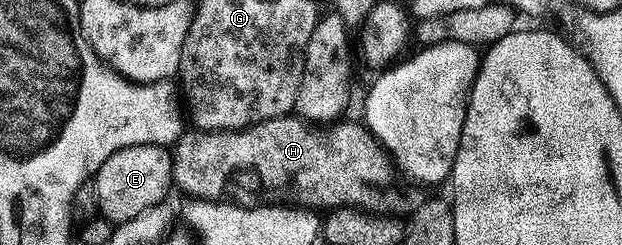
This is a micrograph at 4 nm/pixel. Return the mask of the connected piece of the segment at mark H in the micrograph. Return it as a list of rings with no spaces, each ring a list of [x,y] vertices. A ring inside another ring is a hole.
[[[291,114],[265,120],[250,128],[216,132],[183,131],[172,148],[173,187],[177,191],[179,188],[186,198],[198,202],[221,201],[225,192],[234,192],[239,188],[266,206],[285,206],[291,210],[309,210],[314,214],[329,214],[343,208],[353,208],[362,214],[374,214],[379,208],[382,211],[379,213],[405,217],[411,211],[412,204],[398,192],[386,192],[382,185],[386,180],[386,164],[388,168],[388,157],[382,146],[361,123],[342,123],[333,122],[323,126]]]

